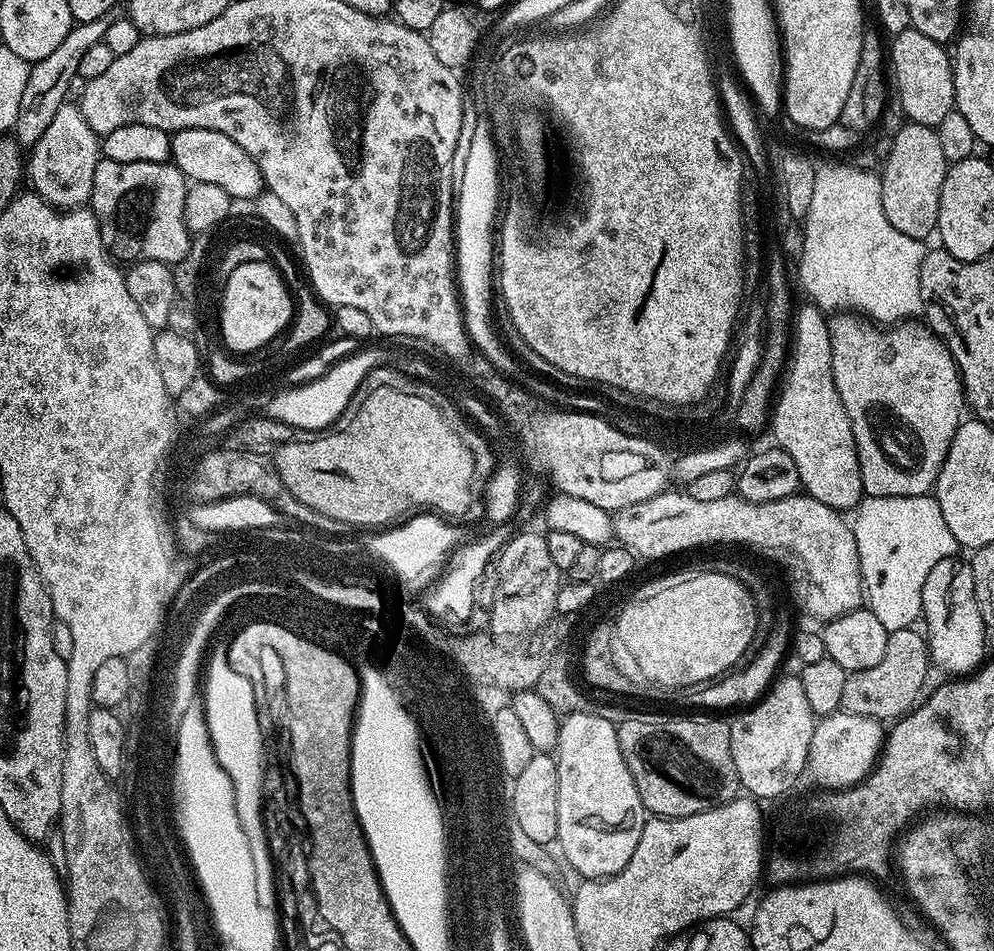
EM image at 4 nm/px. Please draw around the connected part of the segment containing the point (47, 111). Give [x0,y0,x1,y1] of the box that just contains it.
[14,15,112,149]

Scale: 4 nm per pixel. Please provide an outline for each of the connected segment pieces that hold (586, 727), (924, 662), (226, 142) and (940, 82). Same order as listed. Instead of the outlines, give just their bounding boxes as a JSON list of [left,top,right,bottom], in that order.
[[555,711,646,880],[840,626,930,722],[171,128,264,201],[890,27,956,128]]

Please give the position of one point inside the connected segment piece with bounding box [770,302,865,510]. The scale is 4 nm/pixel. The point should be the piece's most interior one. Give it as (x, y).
(810, 423)

